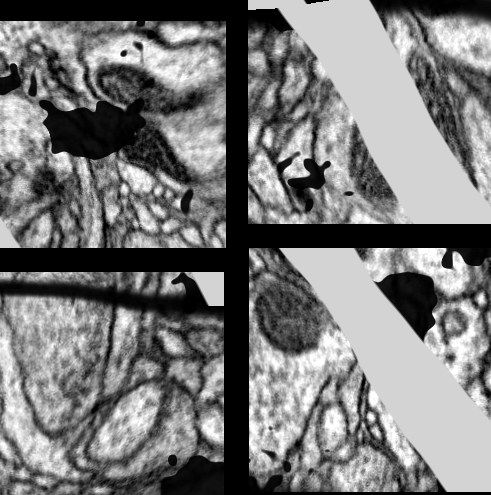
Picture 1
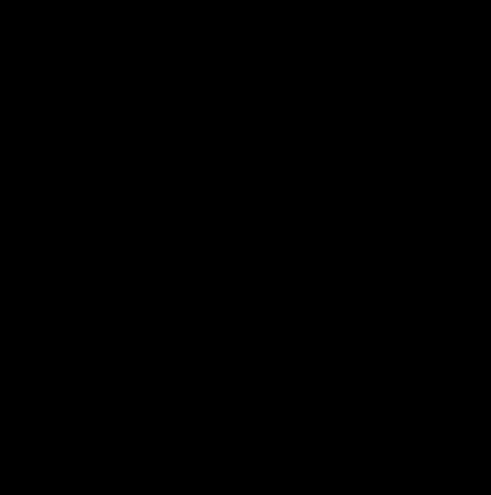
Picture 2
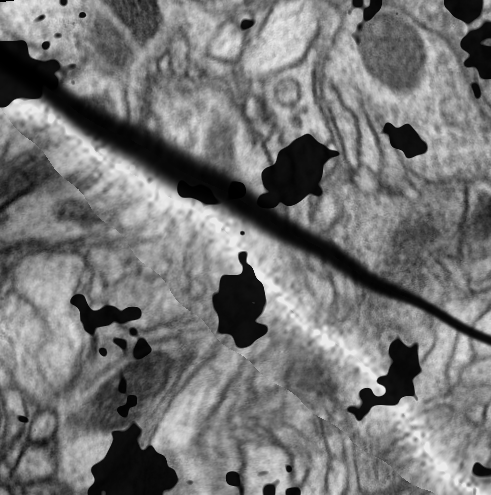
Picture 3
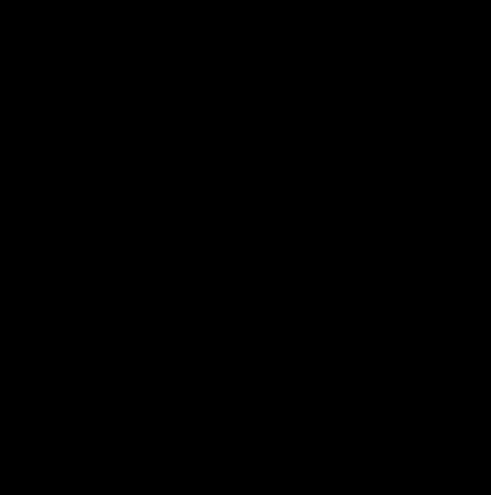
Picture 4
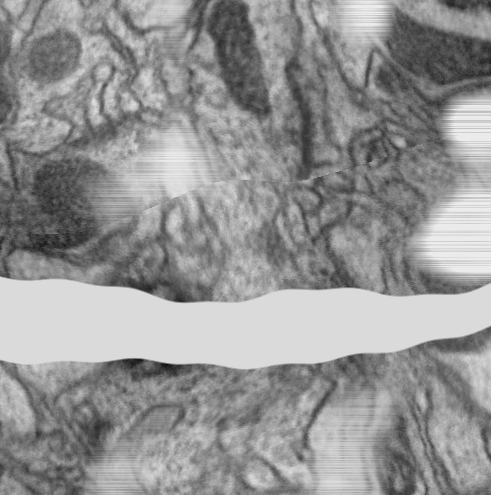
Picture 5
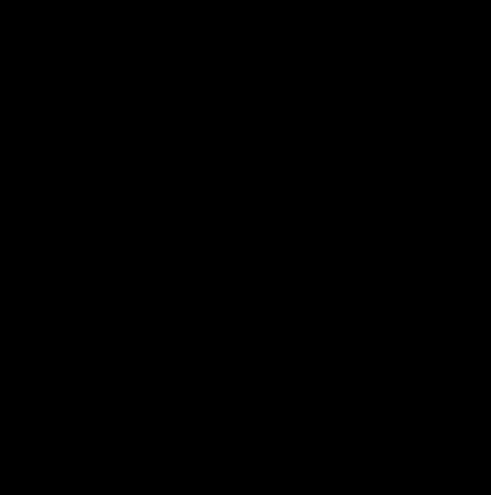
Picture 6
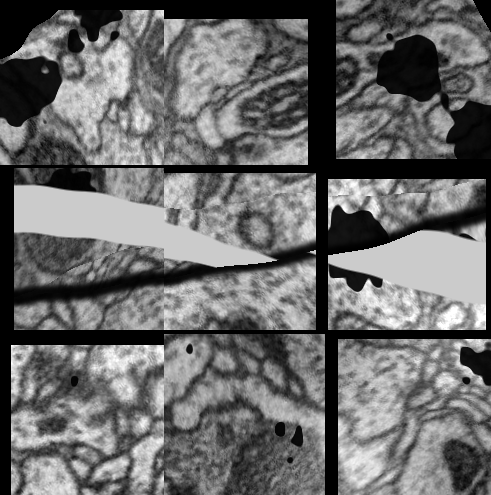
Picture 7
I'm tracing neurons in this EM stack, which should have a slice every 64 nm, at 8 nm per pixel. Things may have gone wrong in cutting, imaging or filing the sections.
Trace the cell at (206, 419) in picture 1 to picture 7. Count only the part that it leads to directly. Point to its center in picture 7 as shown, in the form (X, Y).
(402, 154)

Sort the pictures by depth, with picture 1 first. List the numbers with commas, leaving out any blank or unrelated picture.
1, 3, 5, 7

